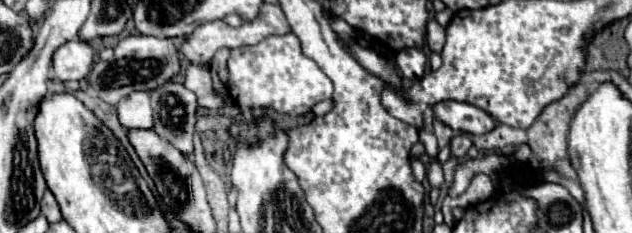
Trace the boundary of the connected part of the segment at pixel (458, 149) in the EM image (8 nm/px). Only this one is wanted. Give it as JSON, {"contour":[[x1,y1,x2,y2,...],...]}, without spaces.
{"contour":[[459,134,459,136,455,136,451,140,451,154,453,156,467,156,467,152,469,152,471,146,473,144,469,142,469,136,467,134]]}

